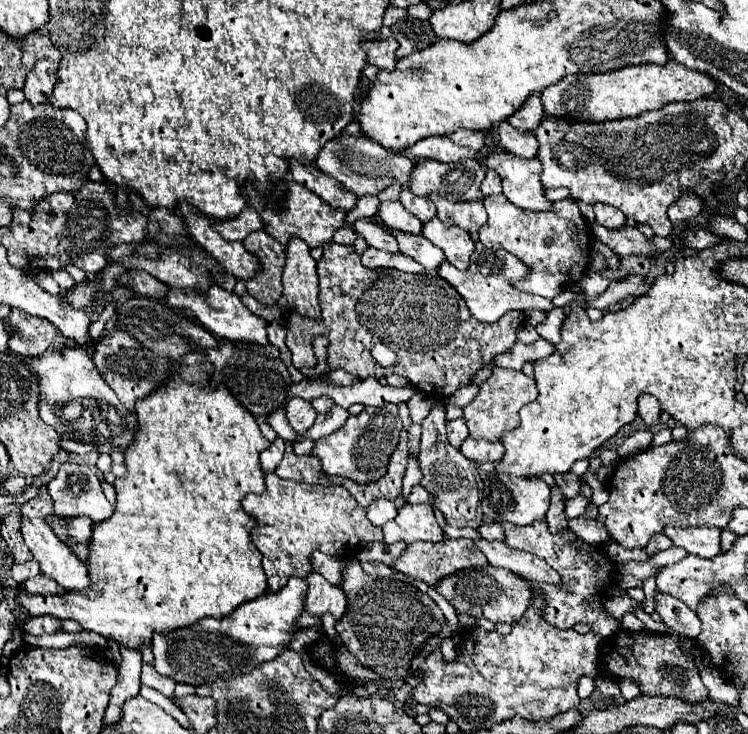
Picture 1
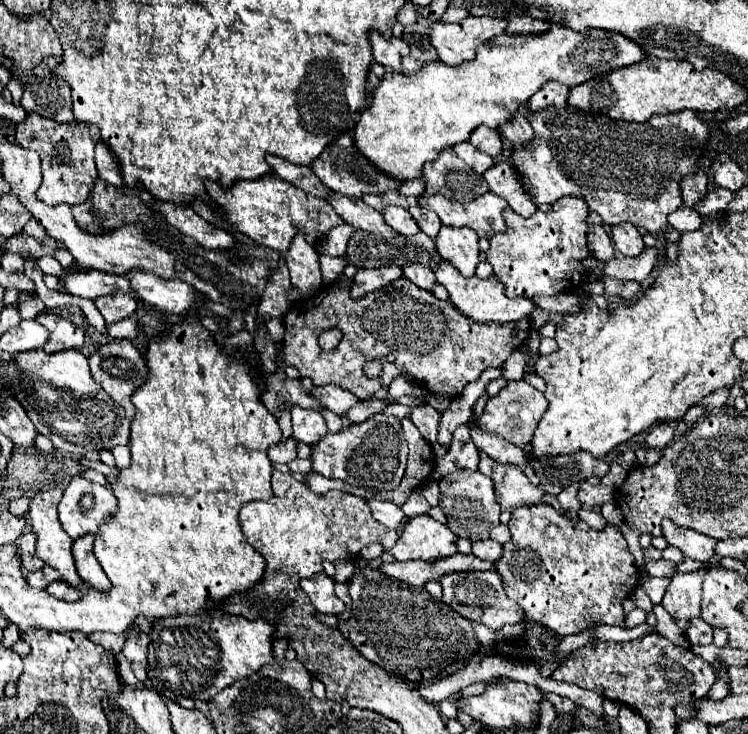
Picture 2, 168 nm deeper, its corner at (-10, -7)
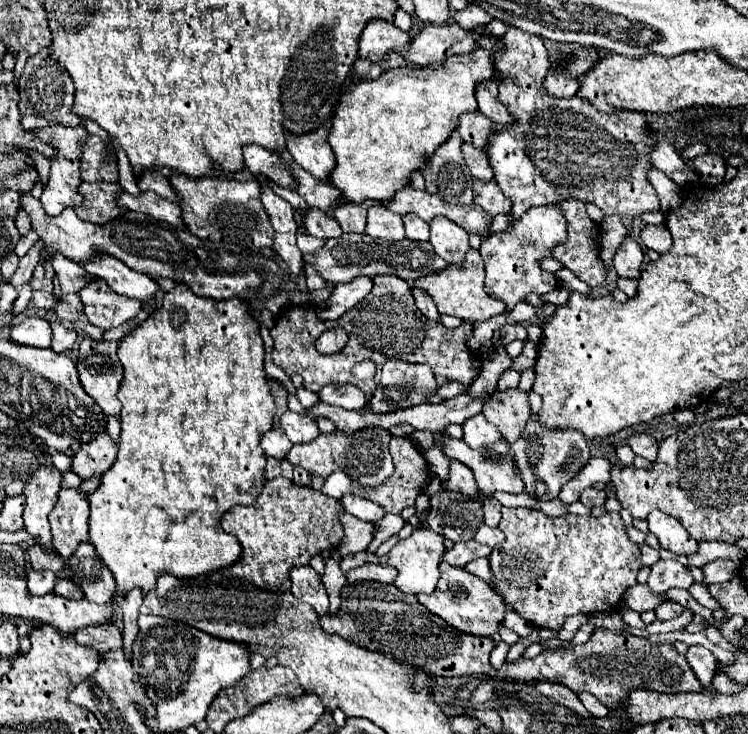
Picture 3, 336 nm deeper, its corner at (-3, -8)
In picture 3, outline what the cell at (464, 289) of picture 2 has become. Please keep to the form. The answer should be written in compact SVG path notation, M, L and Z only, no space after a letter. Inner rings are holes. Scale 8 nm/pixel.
M470 248L467 255L465 255L465 263L461 267L451 265L445 271L439 271L437 275L427 275L427 277L415 279L413 287L417 287L417 289L425 291L427 295L431 295L431 299L435 301L439 313L455 315L455 317L461 317L465 321L477 323L477 321L487 321L489 317L501 315L505 311L505 303L485 295L483 283L485 283L483 259L478 249Z

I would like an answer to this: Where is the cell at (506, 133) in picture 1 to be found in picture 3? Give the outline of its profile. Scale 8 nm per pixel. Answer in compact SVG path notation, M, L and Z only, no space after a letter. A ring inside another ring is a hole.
M489 79L489 81L481 81L475 87L475 97L477 97L477 107L483 115L487 115L491 121L499 123L499 125L509 125L509 111L505 111L505 107L501 105L499 97L497 97L497 81Z

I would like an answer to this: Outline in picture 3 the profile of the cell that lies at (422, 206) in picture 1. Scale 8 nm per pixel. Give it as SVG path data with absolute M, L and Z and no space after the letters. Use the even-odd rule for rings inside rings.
M409 213L403 215L403 223L405 223L405 237L413 239L413 241L427 241L429 239L429 223L425 223L421 217Z

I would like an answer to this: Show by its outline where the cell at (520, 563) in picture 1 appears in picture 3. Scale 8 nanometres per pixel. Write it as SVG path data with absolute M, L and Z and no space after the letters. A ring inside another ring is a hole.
M473 539L473 541L465 541L465 543L455 543L453 549L445 551L443 561L449 563L449 565L453 565L453 567L459 567L459 569L461 569L461 567L465 567L469 561L473 561L473 559L489 557L489 553L491 553L489 547L485 547L485 545L481 545L481 543L477 543L477 541Z

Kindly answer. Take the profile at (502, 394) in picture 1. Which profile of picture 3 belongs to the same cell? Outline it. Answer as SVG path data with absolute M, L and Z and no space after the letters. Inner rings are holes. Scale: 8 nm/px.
M521 389L497 391L487 399L483 415L489 419L489 423L499 427L501 435L509 443L513 443L521 437L525 423L531 415L527 393L523 393Z

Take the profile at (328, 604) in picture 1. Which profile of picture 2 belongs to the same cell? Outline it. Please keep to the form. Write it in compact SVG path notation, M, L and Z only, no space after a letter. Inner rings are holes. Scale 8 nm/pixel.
M324 572L302 580L300 586L308 594L310 602L320 614L340 614L344 612L344 602L334 594L334 580L328 578Z

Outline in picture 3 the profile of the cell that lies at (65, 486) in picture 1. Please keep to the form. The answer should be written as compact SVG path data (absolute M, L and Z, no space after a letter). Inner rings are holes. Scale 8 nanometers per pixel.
M61 489L57 503L49 513L49 525L53 533L55 551L69 559L77 547L89 541L89 503L79 489Z

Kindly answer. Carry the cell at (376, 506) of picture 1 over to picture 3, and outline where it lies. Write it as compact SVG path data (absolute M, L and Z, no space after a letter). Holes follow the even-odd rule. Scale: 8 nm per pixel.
M347 493L339 501L341 501L341 505L345 507L347 513L351 513L351 515L363 519L363 521L377 521L385 515L385 511L377 503L373 503L369 499L363 499L363 497L357 497L357 495Z

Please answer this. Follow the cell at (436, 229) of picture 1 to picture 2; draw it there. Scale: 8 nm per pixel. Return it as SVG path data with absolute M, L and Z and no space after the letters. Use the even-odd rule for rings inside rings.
M442 226L434 238L440 256L452 262L462 276L474 276L480 262L478 236L472 228L448 228Z

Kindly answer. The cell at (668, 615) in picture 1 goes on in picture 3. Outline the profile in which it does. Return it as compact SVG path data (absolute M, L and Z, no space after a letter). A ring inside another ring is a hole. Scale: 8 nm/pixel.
M693 645L693 647L689 647L685 657L687 657L693 673L697 675L699 683L703 687L709 687L713 677L715 677L715 673L717 673L717 669L719 669L719 663L713 657L713 653L709 649L701 647L701 645Z

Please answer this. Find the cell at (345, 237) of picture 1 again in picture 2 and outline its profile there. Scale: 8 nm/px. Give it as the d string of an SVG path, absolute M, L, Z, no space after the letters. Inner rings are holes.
M320 256L320 268L322 268L322 274L324 274L324 286L336 282L338 274L342 274L342 270L346 268L346 264L348 264L348 262L346 262L346 258L342 258L342 256L336 256L336 258Z

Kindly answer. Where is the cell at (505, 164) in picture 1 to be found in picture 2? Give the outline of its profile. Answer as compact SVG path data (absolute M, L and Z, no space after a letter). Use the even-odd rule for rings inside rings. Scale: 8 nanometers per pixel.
M508 162L494 164L492 168L486 170L484 178L490 186L490 192L506 198L508 206L516 214L520 214L524 218L530 218L538 210L538 204L530 198L526 186L520 180L520 174L514 170L512 164L508 164Z

